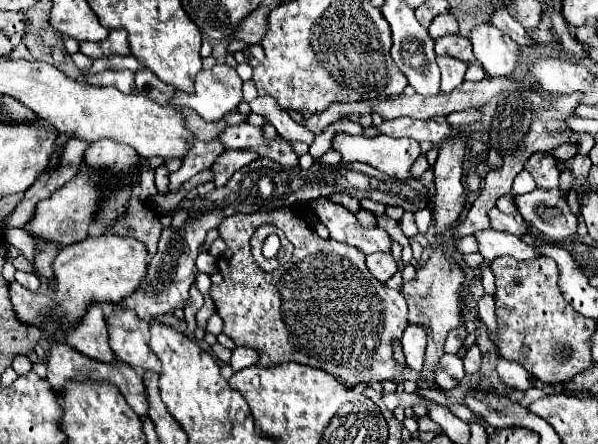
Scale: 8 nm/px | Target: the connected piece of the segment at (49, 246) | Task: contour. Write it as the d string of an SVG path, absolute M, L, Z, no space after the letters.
M35 237L35 243L37 243L37 255L35 255L35 273L39 275L39 277L53 277L53 269L51 269L51 265L53 265L53 261L55 261L55 257L57 257L57 253L59 253L59 249L61 249L61 245L55 245L55 243L47 243L47 241L39 241L37 237Z

